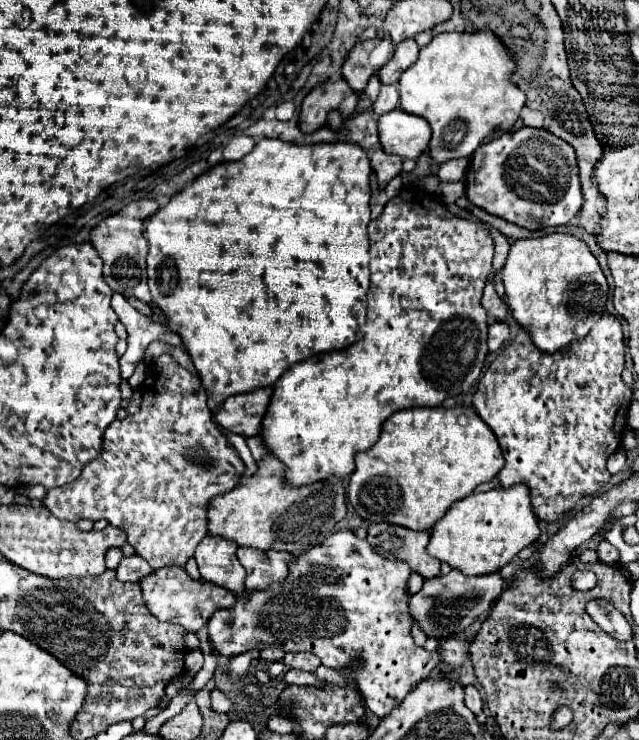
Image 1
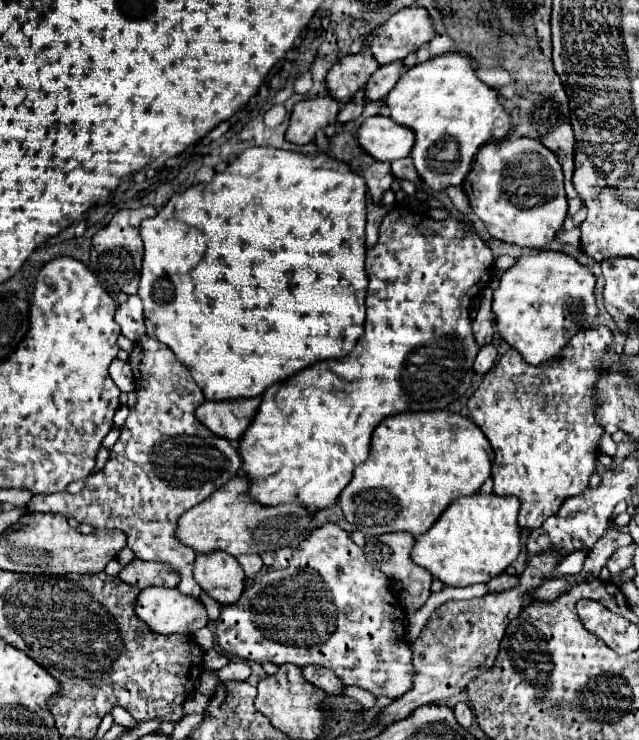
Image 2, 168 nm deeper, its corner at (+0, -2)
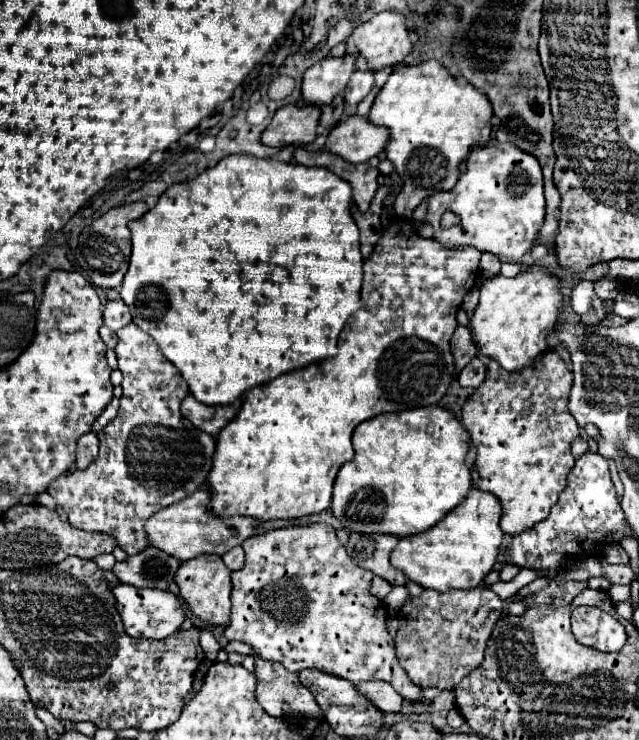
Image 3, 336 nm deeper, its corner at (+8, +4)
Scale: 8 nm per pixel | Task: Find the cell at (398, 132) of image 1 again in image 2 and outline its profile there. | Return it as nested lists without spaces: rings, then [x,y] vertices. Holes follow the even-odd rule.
[[[384,115],[366,119],[356,135],[360,147],[378,161],[404,159],[414,147],[414,133]]]

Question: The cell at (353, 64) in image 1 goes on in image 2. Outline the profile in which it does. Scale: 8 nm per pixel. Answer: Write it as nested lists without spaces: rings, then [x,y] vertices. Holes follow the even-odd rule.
[[[368,47],[358,55],[342,57],[332,65],[330,75],[326,75],[330,95],[342,103],[348,103],[356,95],[356,91],[366,85],[366,81],[378,67],[380,65],[376,63]]]

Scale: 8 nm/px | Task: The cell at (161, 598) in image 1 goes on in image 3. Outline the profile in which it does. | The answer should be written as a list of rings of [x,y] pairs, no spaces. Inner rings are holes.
[[[116,585],[114,587],[114,597],[116,597],[116,609],[122,617],[124,631],[130,637],[142,637],[142,639],[166,639],[184,621],[184,609],[178,597],[174,597],[168,591],[160,589],[138,589],[132,585]]]

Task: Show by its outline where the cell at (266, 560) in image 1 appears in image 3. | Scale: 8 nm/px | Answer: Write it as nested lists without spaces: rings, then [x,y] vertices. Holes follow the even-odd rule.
[[[234,547],[226,555],[222,555],[222,559],[224,559],[226,567],[230,567],[232,571],[238,571],[244,565],[244,549],[242,547]]]

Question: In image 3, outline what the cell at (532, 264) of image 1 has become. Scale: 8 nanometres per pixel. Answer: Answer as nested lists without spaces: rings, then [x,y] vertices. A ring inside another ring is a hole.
[[[530,267],[530,271],[520,273],[514,279],[496,275],[488,279],[480,289],[480,303],[470,319],[472,339],[480,347],[480,353],[498,361],[502,369],[520,371],[532,365],[532,361],[546,349],[546,337],[560,321],[560,313],[562,313],[562,295],[558,291],[558,279],[550,275],[544,267]]]

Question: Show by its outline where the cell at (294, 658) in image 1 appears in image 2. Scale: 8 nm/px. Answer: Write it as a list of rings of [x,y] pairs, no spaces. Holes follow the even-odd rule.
[[[310,665],[310,667],[302,667],[302,673],[304,673],[306,681],[310,681],[312,685],[320,687],[326,693],[338,695],[342,691],[342,687],[344,687],[342,681],[330,669],[326,669],[326,667],[314,667],[314,665]]]

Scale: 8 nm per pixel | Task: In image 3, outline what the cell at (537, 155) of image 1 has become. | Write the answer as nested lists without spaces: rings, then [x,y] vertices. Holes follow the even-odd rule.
[[[488,143],[472,149],[466,173],[460,175],[458,185],[448,193],[430,197],[426,221],[434,227],[434,241],[446,245],[446,249],[474,247],[480,253],[492,253],[502,263],[516,263],[532,243],[544,223],[544,181],[538,161],[508,143]],[[446,211],[460,217],[460,223],[444,229],[440,219]]]

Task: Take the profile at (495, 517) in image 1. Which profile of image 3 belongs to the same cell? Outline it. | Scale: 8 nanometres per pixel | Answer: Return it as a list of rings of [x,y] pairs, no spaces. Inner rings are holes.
[[[472,489],[456,509],[452,509],[428,531],[400,537],[398,545],[390,553],[390,563],[424,589],[448,591],[478,587],[480,581],[492,571],[504,537],[498,525],[500,513],[502,507],[494,495]]]

